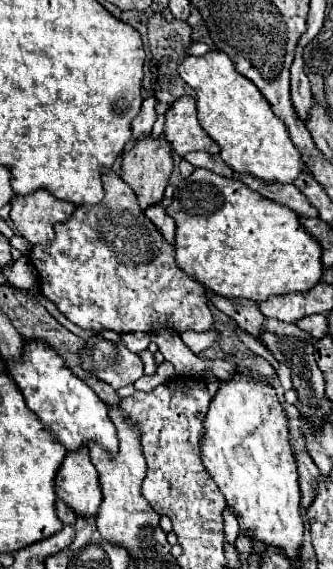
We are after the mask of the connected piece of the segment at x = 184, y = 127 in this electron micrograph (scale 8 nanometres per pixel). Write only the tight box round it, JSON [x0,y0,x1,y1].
[163,97,219,157]

